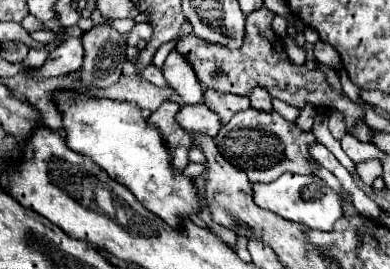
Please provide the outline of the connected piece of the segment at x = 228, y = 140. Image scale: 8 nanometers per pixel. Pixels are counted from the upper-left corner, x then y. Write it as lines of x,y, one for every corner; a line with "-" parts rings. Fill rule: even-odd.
243,110
225,124
219,134
215,136
215,144
221,156
233,164
235,168
243,170
247,178
255,182
273,182
283,172
295,174
313,174
319,162
309,154
309,148
315,144
313,132
299,130
293,122
283,120
277,112
259,112
259,110

